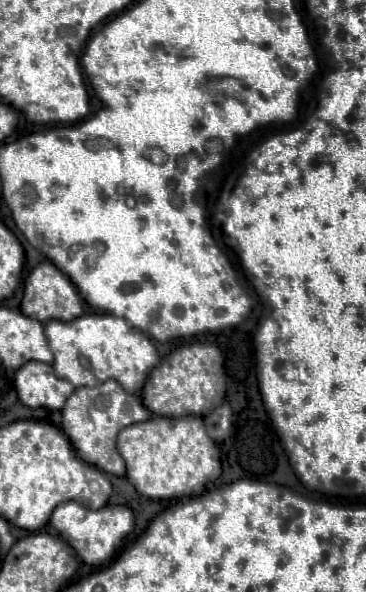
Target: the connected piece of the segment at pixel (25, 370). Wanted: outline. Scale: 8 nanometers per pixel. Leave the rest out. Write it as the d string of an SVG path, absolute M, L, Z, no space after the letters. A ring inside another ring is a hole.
M28 361L16 371L18 399L28 407L62 409L66 399L72 395L74 385L58 379L52 365L40 361Z

